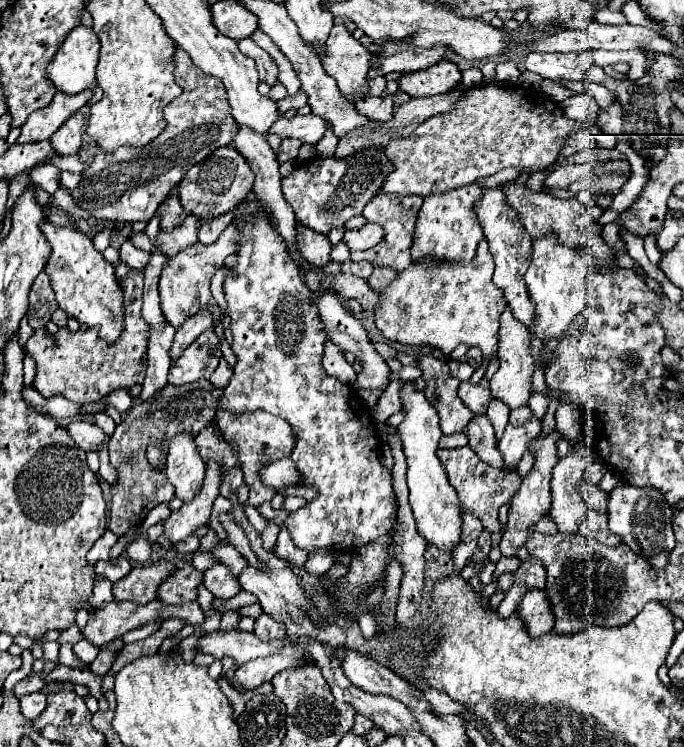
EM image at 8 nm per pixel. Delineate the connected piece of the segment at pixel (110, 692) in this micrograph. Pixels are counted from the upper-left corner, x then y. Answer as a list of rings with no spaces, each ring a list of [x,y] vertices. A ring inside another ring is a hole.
[[[106,675],[102,679],[102,691],[104,691],[104,697],[108,699],[108,703],[112,703],[110,707],[116,709],[116,697],[114,697],[114,675]]]

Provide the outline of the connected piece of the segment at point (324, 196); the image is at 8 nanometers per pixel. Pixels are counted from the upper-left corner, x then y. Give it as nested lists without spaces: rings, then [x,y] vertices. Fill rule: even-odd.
[[[364,149],[348,159],[334,159],[334,157],[314,157],[310,161],[298,163],[296,171],[290,177],[282,179],[284,199],[292,205],[296,213],[296,221],[320,231],[328,233],[332,227],[344,225],[350,217],[362,215],[366,203],[378,193],[384,175],[392,171],[392,163],[388,163],[384,149]],[[298,167],[318,167],[312,171],[298,171]]]

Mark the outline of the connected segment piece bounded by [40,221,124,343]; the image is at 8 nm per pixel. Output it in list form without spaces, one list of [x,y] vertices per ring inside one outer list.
[[[44,221],[44,227],[40,229],[52,247],[46,273],[50,277],[60,309],[64,309],[78,323],[98,325],[100,337],[108,343],[114,343],[124,331],[124,293],[118,277],[114,275],[114,267],[94,247],[92,237],[80,233],[78,229],[54,227],[50,221]]]

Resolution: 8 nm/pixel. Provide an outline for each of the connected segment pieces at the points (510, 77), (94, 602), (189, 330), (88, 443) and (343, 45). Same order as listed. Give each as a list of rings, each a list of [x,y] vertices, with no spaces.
[[[510,59],[498,63],[498,67],[496,67],[496,79],[500,83],[516,83],[518,75],[520,75],[520,71],[518,71],[516,63],[510,61]]]
[[[98,575],[94,579],[94,593],[92,593],[90,605],[98,609],[98,607],[104,607],[110,601],[112,601],[112,581],[108,581],[108,579]]]
[[[200,311],[198,315],[192,315],[192,319],[188,319],[178,331],[176,331],[176,337],[174,337],[174,343],[172,343],[172,349],[170,349],[170,359],[172,363],[176,363],[182,355],[182,351],[192,343],[196,341],[196,337],[200,333],[204,333],[206,329],[212,327],[212,315],[208,315],[208,311]]]
[[[72,421],[66,427],[68,435],[74,439],[74,443],[78,447],[82,447],[84,451],[96,451],[100,447],[100,443],[104,441],[104,431],[100,431],[100,427],[88,423],[88,421]]]
[[[344,25],[332,27],[330,37],[328,37],[328,55],[324,57],[322,65],[324,65],[326,73],[328,73],[332,79],[336,79],[338,89],[340,89],[340,93],[342,93],[346,99],[350,99],[350,97],[354,97],[354,95],[356,95],[358,99],[366,99],[366,97],[370,95],[370,85],[368,85],[370,79],[368,79],[368,73],[370,73],[374,61],[376,61],[376,55],[370,53],[358,39],[354,39],[352,33],[348,33],[348,31],[344,29]]]

